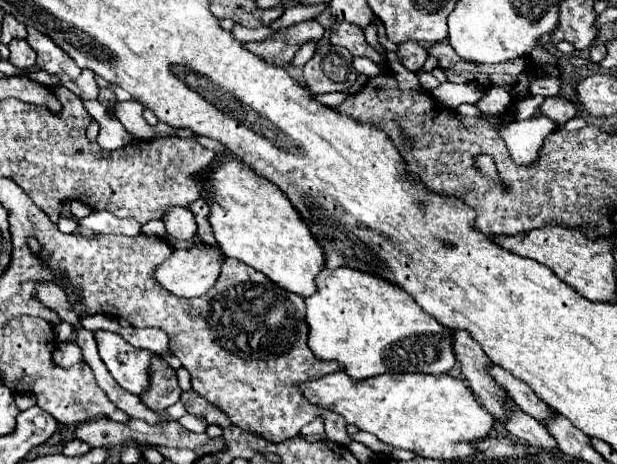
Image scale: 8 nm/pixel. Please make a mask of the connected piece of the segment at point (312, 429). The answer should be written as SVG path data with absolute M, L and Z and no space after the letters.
M321 416L313 418L307 426L301 428L301 434L305 434L305 436L321 436L323 432L325 432L325 422Z

